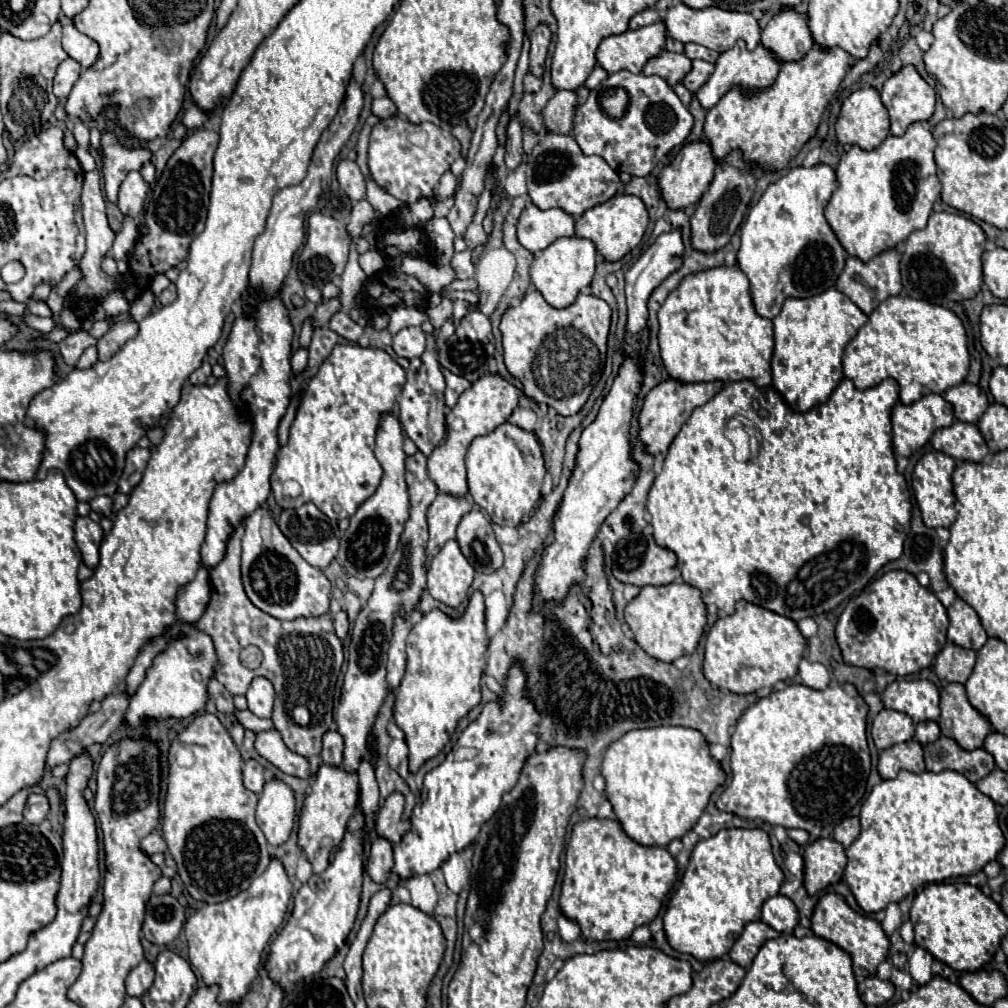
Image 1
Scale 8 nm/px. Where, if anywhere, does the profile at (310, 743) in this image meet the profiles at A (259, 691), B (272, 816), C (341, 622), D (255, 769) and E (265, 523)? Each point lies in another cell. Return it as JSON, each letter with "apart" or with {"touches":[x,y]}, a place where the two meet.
{"A":{"touches":[266,678]},"B":"apart","C":{"touches":[334,630]},"D":"apart","E":{"touches":[250,599]}}

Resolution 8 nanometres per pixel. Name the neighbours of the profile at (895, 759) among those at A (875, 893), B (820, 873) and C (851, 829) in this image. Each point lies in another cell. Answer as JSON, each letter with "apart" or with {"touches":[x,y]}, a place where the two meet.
{"A":{"touches":[906,770]},"B":"apart","C":"apart"}

